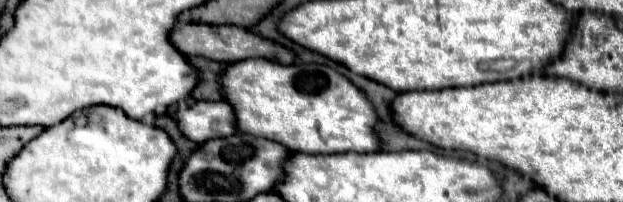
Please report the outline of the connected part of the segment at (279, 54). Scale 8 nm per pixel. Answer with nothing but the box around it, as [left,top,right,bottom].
[170,24,294,64]

